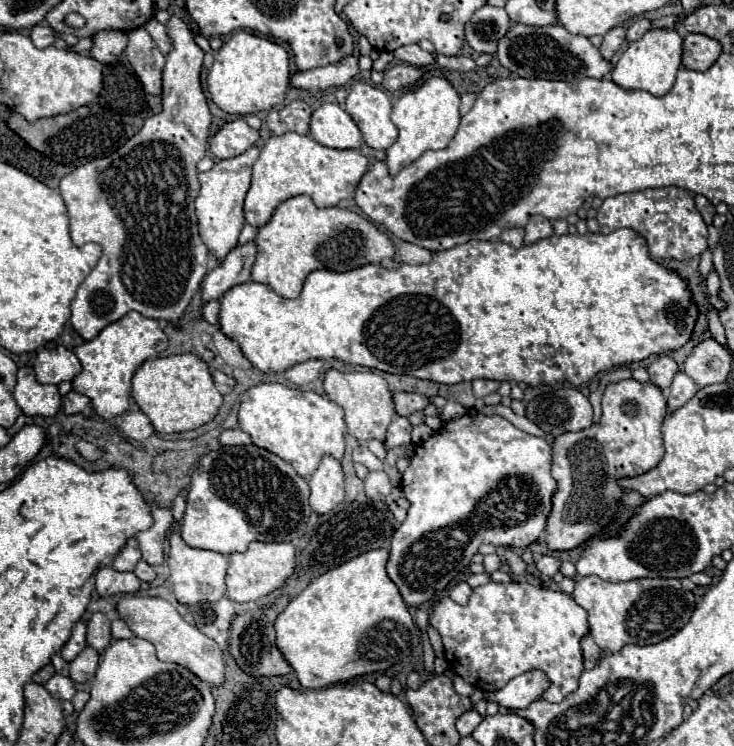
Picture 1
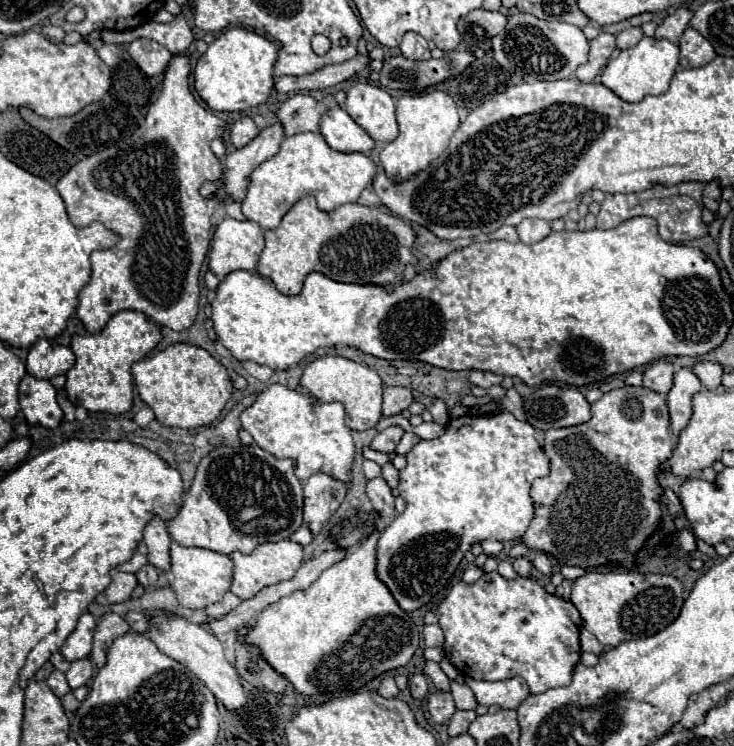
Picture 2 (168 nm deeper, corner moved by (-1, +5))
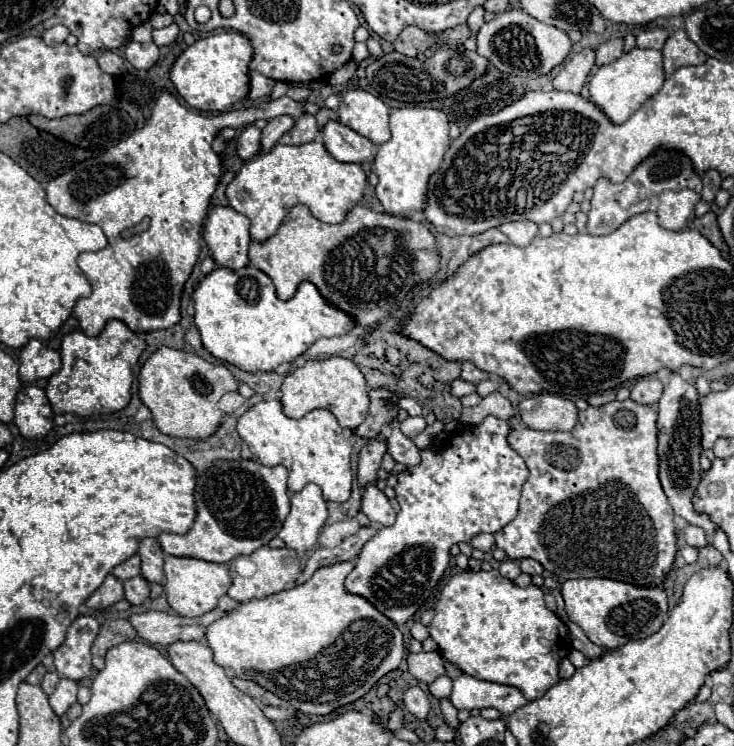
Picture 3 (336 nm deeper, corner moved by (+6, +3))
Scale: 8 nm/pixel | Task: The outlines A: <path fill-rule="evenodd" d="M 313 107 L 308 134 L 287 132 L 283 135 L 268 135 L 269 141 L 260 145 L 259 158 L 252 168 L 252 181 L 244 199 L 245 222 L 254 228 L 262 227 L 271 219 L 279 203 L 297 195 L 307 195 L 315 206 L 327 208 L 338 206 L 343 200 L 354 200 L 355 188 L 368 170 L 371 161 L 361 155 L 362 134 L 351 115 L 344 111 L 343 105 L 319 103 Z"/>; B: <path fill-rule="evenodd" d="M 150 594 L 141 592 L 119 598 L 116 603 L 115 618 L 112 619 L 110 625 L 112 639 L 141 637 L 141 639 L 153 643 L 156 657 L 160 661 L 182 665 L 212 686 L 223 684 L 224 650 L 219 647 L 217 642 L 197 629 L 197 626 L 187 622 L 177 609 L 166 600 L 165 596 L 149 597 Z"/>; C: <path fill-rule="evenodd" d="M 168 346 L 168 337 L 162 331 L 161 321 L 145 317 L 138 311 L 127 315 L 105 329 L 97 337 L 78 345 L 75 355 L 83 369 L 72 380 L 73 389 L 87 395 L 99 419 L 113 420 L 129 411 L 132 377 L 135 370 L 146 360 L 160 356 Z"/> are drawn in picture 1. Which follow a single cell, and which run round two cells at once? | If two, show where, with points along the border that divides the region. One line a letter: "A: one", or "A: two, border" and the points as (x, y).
A: two, border (308, 134), (326, 146), (360, 149)
B: two, border (115, 617), (122, 620), (134, 635)
C: one

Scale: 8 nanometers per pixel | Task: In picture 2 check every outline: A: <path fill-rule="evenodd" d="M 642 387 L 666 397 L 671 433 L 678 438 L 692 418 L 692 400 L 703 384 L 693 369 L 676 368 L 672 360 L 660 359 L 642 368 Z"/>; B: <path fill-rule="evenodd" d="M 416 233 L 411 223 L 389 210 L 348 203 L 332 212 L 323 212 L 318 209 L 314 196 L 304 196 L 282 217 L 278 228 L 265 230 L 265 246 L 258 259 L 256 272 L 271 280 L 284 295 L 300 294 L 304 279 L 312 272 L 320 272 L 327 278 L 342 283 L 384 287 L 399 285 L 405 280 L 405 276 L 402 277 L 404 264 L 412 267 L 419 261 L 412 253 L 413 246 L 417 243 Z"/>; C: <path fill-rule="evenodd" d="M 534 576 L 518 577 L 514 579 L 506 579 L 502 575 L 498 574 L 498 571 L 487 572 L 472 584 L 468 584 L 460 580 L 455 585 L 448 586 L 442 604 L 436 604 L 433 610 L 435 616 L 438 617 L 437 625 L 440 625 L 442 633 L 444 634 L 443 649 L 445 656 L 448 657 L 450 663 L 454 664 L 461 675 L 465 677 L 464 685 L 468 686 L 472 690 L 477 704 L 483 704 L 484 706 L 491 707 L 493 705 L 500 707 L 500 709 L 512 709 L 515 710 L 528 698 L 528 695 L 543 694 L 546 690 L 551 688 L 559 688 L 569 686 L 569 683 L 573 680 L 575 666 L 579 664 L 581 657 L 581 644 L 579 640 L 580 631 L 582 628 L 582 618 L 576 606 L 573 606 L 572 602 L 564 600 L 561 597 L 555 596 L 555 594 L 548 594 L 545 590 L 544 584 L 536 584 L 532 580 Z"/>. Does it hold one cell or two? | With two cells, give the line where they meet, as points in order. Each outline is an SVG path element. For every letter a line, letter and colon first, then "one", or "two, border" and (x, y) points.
A: two, border (676, 368), (672, 374), (672, 384), (666, 396)
B: one
C: two, border (465, 677), (469, 675), (476, 679), (499, 680), (519, 676), (527, 685), (530, 694)

